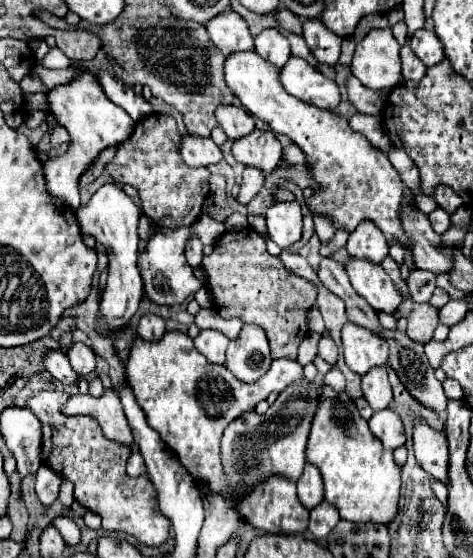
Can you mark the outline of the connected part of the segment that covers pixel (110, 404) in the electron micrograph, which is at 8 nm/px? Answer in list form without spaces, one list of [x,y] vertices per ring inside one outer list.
[[[112,388],[104,390],[100,398],[94,398],[90,394],[76,394],[62,406],[62,412],[68,416],[92,416],[94,420],[98,420],[104,436],[122,446],[130,448],[134,442],[120,406],[120,398]]]

